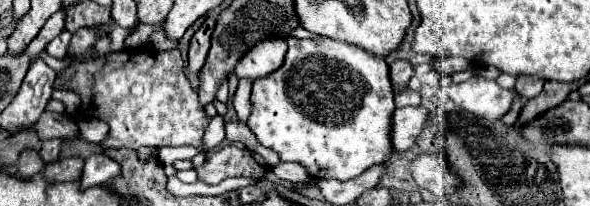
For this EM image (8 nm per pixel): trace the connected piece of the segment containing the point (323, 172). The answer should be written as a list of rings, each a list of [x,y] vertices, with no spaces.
[[[288,39],[284,65],[266,79],[252,83],[252,115],[248,127],[258,141],[280,153],[282,161],[300,163],[314,179],[354,179],[368,167],[384,163],[392,153],[392,111],[394,91],[390,85],[388,63],[368,55],[368,51],[334,39]]]

